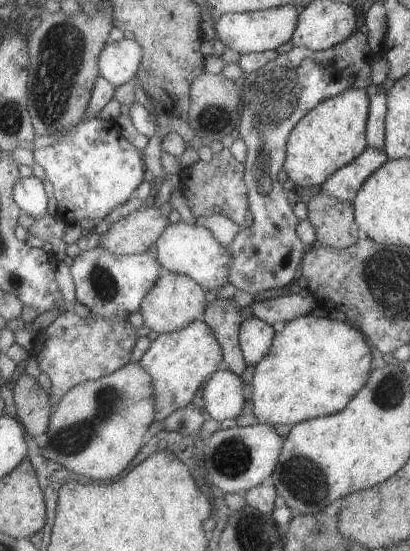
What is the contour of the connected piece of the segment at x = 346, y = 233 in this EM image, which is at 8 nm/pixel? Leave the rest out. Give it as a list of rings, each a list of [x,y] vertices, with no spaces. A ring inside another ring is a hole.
[[[319,192],[308,199],[306,208],[307,219],[315,230],[317,241],[323,246],[345,249],[360,238],[352,202],[337,200],[328,193]]]

